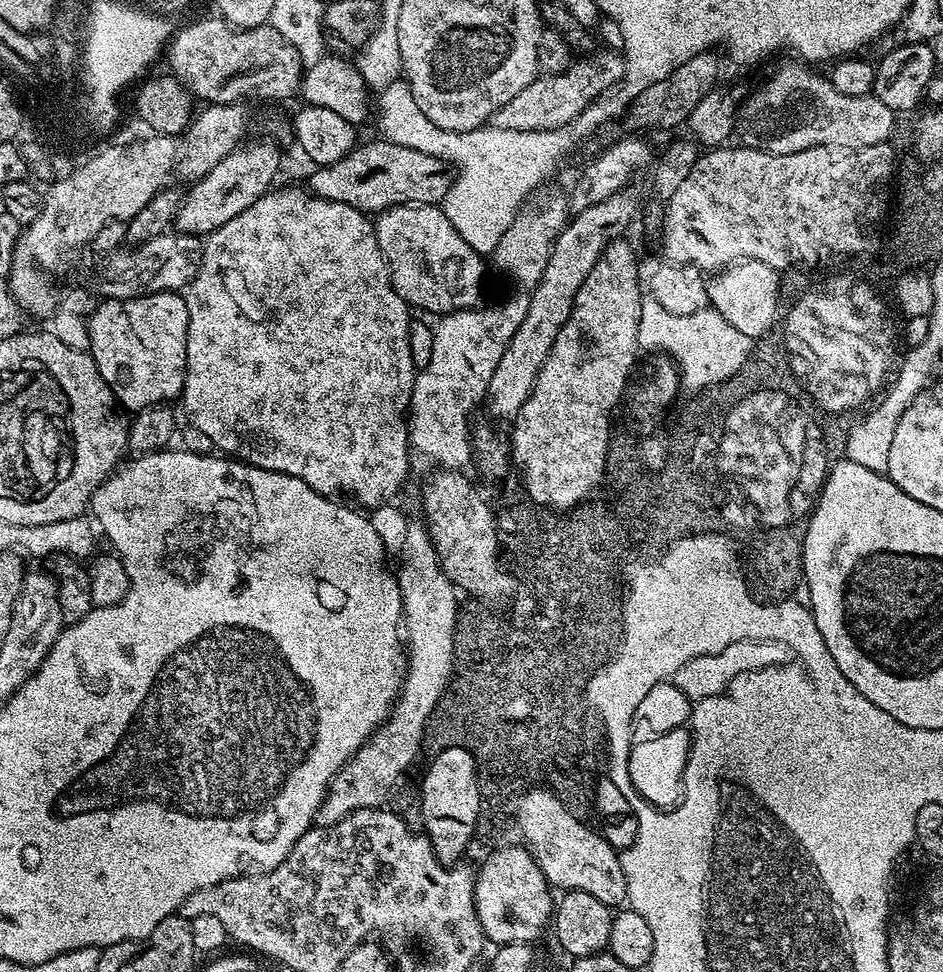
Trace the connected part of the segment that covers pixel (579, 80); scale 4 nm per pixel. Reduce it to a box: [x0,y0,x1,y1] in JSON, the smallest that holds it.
[490,50,624,132]

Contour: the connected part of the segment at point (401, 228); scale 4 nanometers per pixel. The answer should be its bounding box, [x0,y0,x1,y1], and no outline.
[374,204,484,314]

